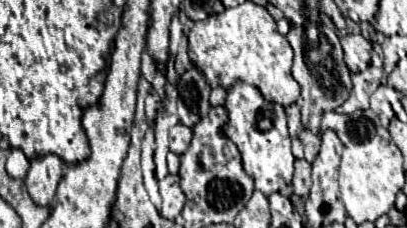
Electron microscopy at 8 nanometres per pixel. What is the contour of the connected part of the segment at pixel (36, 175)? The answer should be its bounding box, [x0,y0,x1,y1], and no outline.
[27,155,63,205]

